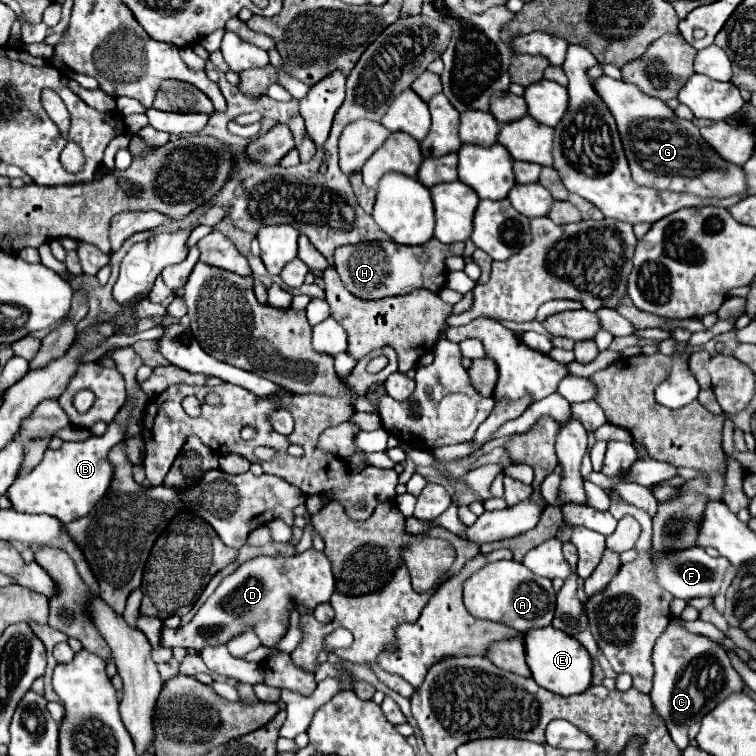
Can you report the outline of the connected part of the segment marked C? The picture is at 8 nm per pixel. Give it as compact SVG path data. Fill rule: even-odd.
M670 617L668 627L656 639L654 651L654 687L650 693L652 709L666 723L674 743L680 749L686 749L690 743L688 727L696 721L702 721L706 713L710 713L720 701L730 697L732 693L742 691L742 679L730 665L730 659L722 645L716 641L696 635L684 629L678 617Z

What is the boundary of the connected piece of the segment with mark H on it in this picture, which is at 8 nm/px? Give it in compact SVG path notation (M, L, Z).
M436 239L424 243L424 247L402 247L396 245L394 241L376 241L336 249L334 267L344 287L360 299L384 299L394 295L408 295L414 289L422 287L438 293L446 283L446 259L450 255L462 255L462 251L464 243L452 243L446 247Z

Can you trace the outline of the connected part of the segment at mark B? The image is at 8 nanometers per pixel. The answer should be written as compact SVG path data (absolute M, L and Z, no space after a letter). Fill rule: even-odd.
M112 421L106 433L100 437L90 437L76 443L62 443L60 449L48 447L42 461L32 471L18 473L14 483L8 487L6 497L10 499L12 509L20 513L46 513L58 517L64 525L88 515L110 489L114 467L108 461L108 451L114 447L114 441L122 439L122 427Z

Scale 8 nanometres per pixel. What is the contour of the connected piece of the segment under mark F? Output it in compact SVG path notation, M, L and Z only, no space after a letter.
M698 547L684 549L682 553L668 553L668 557L660 557L660 561L654 561L654 567L656 579L660 581L660 585L664 585L664 589L668 589L674 597L690 601L696 597L716 597L730 561L726 557L710 557L702 547Z

